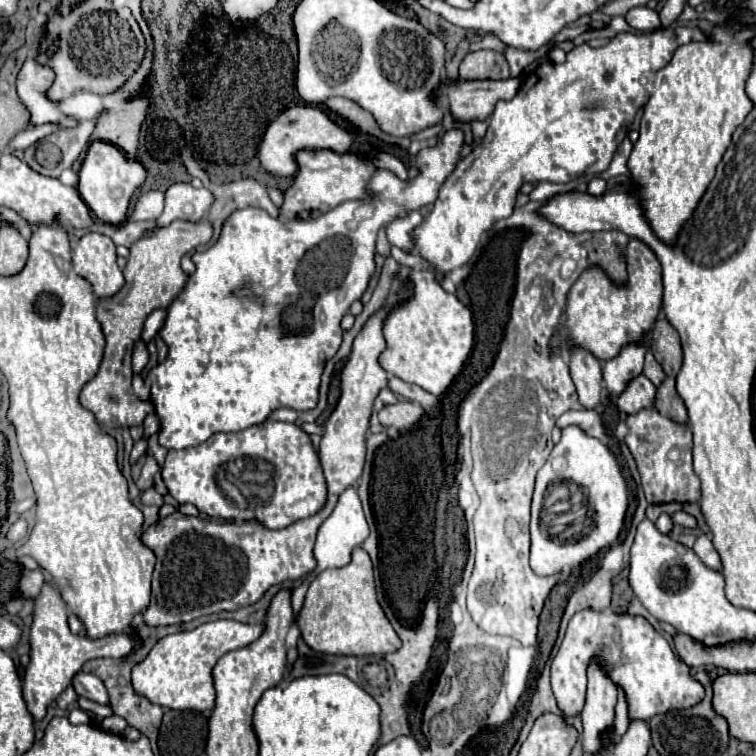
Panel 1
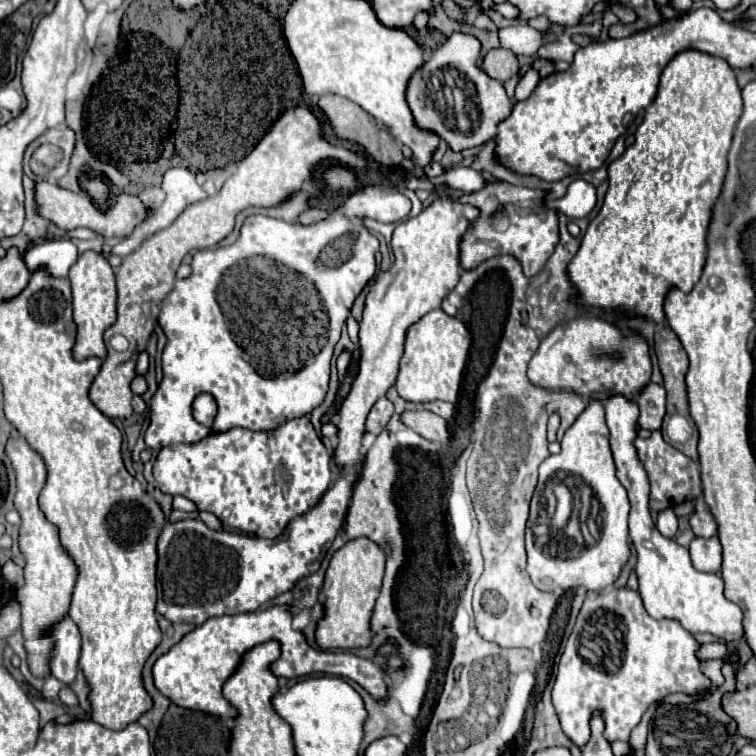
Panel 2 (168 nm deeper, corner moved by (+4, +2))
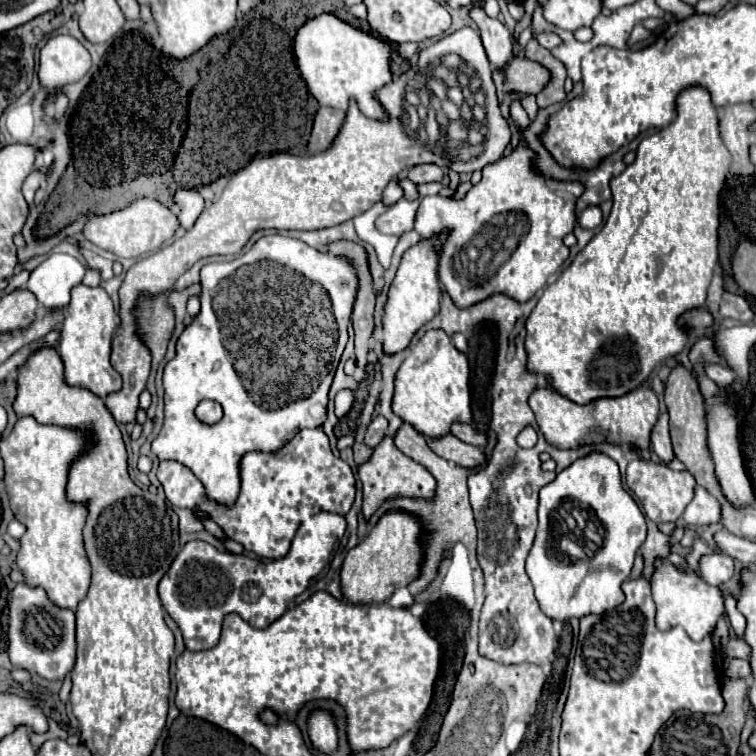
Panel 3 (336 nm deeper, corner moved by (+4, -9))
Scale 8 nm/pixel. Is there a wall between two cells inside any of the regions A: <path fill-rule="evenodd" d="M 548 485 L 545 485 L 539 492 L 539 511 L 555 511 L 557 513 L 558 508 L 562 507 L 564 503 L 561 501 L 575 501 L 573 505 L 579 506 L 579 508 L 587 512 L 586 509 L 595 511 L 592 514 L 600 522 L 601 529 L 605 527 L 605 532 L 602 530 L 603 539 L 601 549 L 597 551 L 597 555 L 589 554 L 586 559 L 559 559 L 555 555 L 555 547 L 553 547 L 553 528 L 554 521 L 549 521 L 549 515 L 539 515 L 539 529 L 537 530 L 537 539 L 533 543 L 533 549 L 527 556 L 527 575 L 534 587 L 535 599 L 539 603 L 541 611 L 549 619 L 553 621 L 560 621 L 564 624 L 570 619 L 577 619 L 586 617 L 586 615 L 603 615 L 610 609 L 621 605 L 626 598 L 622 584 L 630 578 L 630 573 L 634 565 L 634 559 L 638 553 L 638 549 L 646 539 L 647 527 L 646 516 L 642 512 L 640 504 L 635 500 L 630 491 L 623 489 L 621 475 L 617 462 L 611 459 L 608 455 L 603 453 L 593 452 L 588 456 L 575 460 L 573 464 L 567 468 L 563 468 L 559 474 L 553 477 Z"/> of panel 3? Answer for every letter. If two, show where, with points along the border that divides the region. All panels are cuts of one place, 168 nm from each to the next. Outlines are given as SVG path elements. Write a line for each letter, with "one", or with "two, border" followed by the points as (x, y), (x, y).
A: one

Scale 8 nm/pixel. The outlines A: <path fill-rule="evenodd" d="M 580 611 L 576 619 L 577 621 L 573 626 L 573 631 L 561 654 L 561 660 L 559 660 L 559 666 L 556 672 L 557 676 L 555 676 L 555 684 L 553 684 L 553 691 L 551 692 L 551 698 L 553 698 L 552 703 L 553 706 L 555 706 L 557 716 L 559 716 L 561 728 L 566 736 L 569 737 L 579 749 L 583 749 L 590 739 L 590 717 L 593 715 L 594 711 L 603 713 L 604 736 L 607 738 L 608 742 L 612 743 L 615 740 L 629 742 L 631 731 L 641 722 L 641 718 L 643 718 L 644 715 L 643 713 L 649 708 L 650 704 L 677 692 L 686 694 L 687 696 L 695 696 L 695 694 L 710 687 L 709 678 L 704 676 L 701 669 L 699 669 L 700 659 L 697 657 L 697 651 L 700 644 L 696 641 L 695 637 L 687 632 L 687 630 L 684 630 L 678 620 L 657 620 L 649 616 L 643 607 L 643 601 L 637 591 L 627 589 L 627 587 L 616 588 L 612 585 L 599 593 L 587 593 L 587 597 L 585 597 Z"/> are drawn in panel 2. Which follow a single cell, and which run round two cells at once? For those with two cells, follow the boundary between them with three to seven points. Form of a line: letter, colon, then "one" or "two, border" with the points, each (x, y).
A: one

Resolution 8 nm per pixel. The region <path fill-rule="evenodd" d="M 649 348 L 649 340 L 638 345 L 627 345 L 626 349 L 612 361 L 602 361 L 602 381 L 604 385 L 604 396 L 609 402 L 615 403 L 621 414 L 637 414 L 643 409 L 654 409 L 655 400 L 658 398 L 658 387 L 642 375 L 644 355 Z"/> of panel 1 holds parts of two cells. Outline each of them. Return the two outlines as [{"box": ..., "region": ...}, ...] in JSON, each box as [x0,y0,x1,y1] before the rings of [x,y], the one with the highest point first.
[{"box":[601,340,649,402],"region":[[[649,340],[638,345],[627,345],[614,360],[601,362],[604,396],[609,402],[618,401],[626,393],[629,382],[642,375],[644,355],[648,348]]]},{"box":[614,375,658,415],"region":[[[640,375],[629,382],[626,393],[614,403],[620,409],[621,414],[626,412],[630,415],[637,414],[643,409],[654,409],[656,398],[658,398],[658,387],[649,378]]]}]

